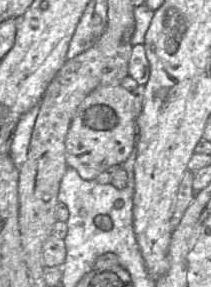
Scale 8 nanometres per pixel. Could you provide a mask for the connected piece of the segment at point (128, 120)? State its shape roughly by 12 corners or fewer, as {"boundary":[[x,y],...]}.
{"boundary":[[99,87],[65,140],[67,165],[95,180],[133,150],[133,94]]}

